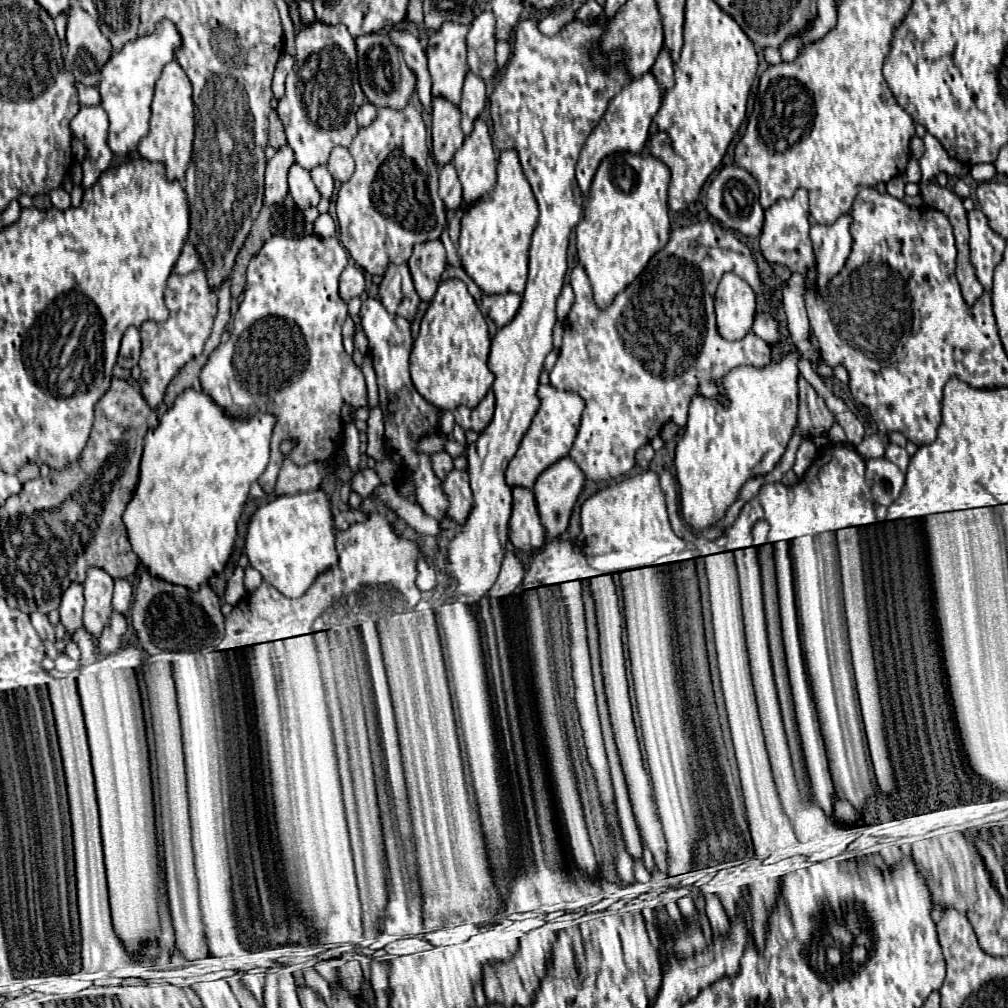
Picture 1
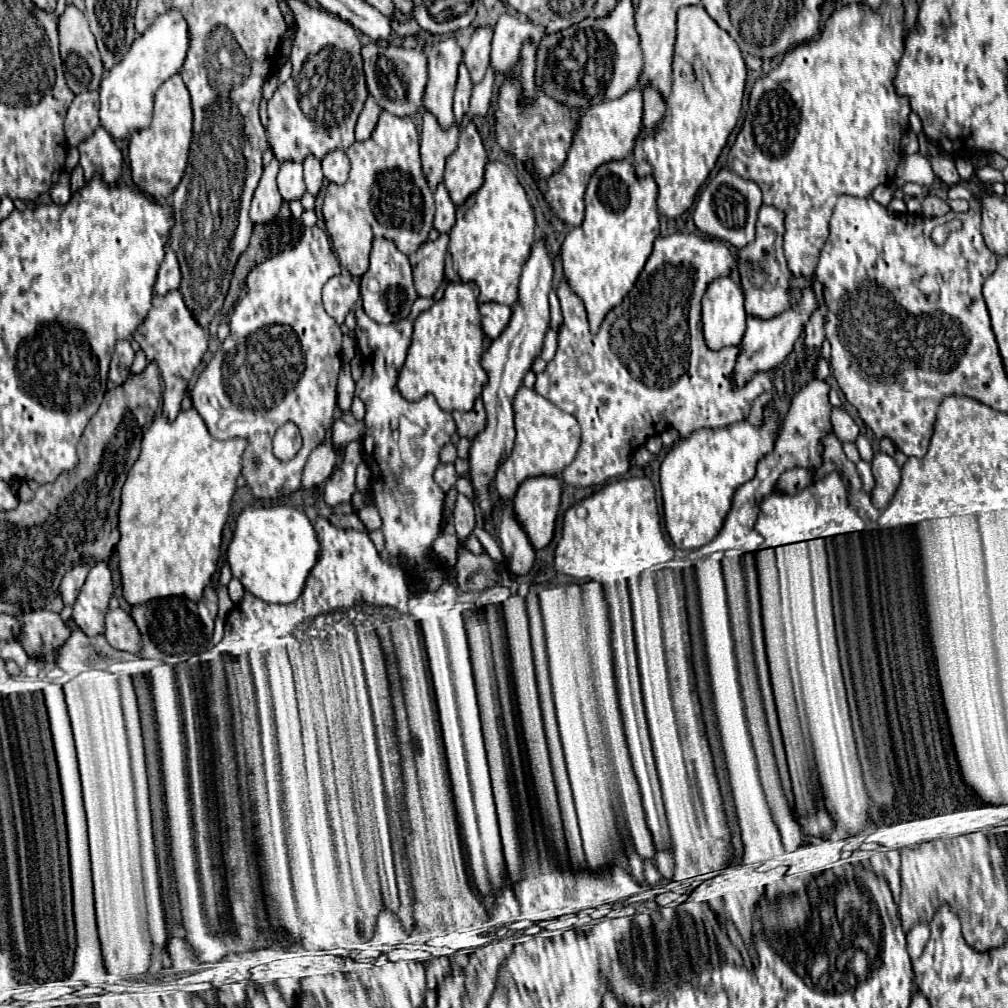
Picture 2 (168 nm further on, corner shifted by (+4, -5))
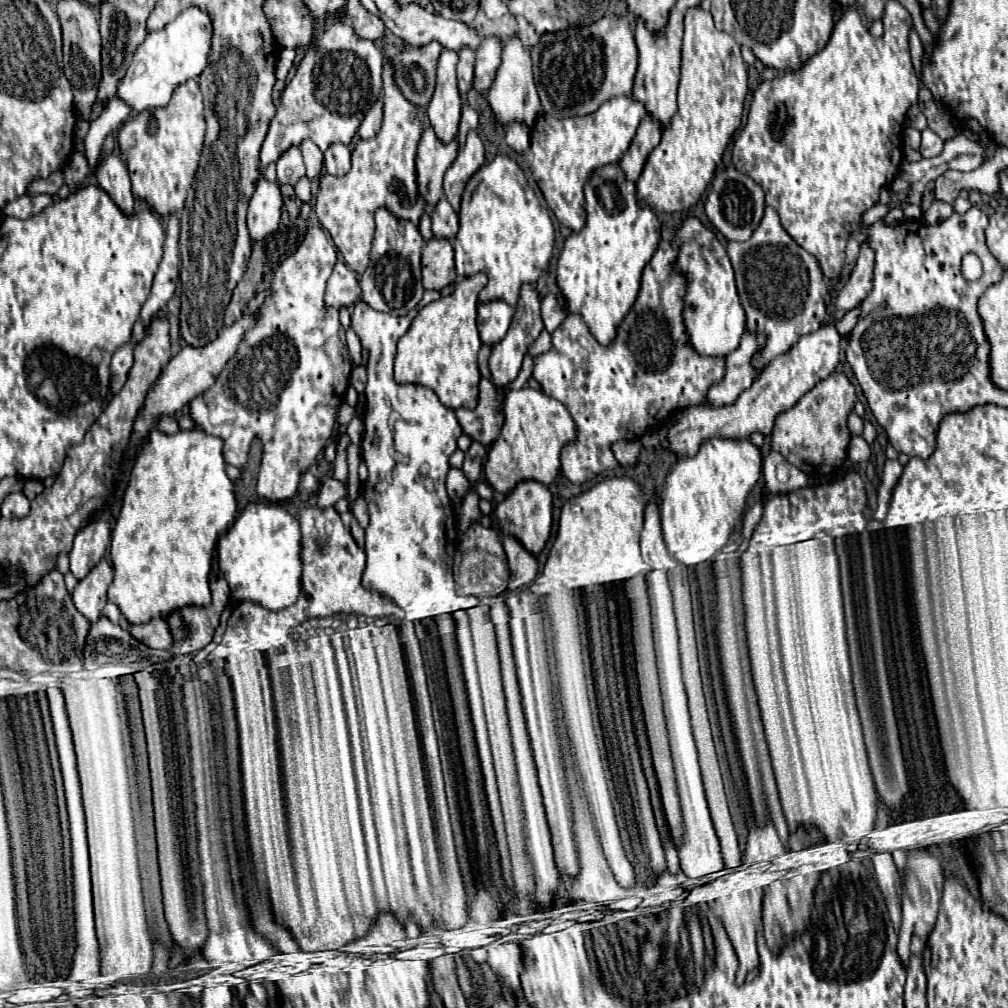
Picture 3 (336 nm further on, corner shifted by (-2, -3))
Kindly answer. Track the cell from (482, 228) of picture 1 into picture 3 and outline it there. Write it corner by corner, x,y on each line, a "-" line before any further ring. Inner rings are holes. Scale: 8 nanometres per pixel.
498,155
470,177
462,195
460,231
452,245
458,276
488,275
488,285
478,295
482,303
502,299
514,307
520,287
524,283
536,283
548,269
554,241
552,219
546,211
540,211
538,197
516,161

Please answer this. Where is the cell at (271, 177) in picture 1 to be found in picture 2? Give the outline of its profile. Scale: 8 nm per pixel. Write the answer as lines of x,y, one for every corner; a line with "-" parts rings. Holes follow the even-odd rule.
272,159
272,163
264,167
262,179
254,191
254,199
250,207
250,219
254,223
266,223
278,215
278,209
282,205
282,197
276,185
278,169
280,169
280,161
276,159

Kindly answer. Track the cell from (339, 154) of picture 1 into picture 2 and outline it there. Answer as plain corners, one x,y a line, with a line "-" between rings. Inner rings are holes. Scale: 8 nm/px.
332,151
328,153
324,159
322,159
322,171
324,171
324,177
330,181
330,183
336,183
336,185
344,185
344,181
348,179
348,173
350,173
350,163
348,163
348,157
344,151

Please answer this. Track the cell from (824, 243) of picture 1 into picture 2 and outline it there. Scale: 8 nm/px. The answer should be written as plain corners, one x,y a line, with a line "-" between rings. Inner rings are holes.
810,283
808,287
804,287
800,291
800,299
788,311
784,311
784,313
780,313
776,317
770,317
770,319
760,319
760,317
748,315
748,329
746,329
744,339
740,343
742,345
742,353
738,357
736,371
732,373
732,381
736,385
742,385
748,379
752,379
756,371
772,371
772,369
776,369
792,353
794,343
802,335
804,325
810,321
812,313
818,309
818,305
820,305
818,295
814,291
814,285

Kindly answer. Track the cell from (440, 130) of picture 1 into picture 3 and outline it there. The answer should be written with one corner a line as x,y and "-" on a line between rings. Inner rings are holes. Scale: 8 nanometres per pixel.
428,127
422,133
422,139
416,151
416,179
418,179
418,191
422,191
428,211
432,211
444,195
442,177
446,169
454,163
456,151
458,151
456,139
444,145
438,141
432,127

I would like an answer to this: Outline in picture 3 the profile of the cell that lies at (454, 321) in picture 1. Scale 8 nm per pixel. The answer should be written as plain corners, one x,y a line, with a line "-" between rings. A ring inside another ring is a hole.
484,273
466,277
448,297
440,297
418,311
408,333
398,341
394,361
396,383
420,383
430,387
440,403
452,411
460,407
474,409
478,405
480,371
476,357
482,343
476,329
476,305
478,293
484,289
486,281

